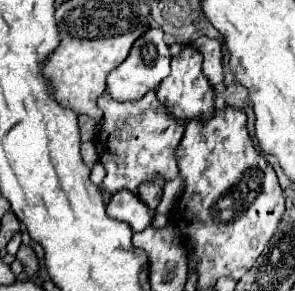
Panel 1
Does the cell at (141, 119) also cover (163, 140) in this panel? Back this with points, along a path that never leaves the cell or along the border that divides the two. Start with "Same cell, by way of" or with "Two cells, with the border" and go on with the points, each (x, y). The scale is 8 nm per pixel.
Same cell, by way of (144, 136)

